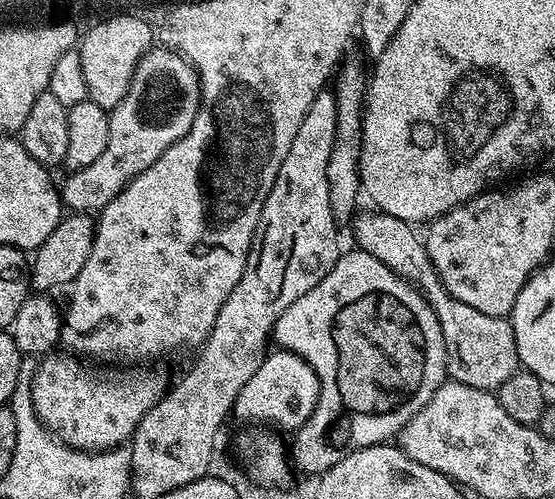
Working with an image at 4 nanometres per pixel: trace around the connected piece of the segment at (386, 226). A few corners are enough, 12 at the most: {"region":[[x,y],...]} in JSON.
{"region":[[353,217],[360,251],[429,301],[446,373],[500,388],[519,368],[512,323],[455,299],[416,227]]}

